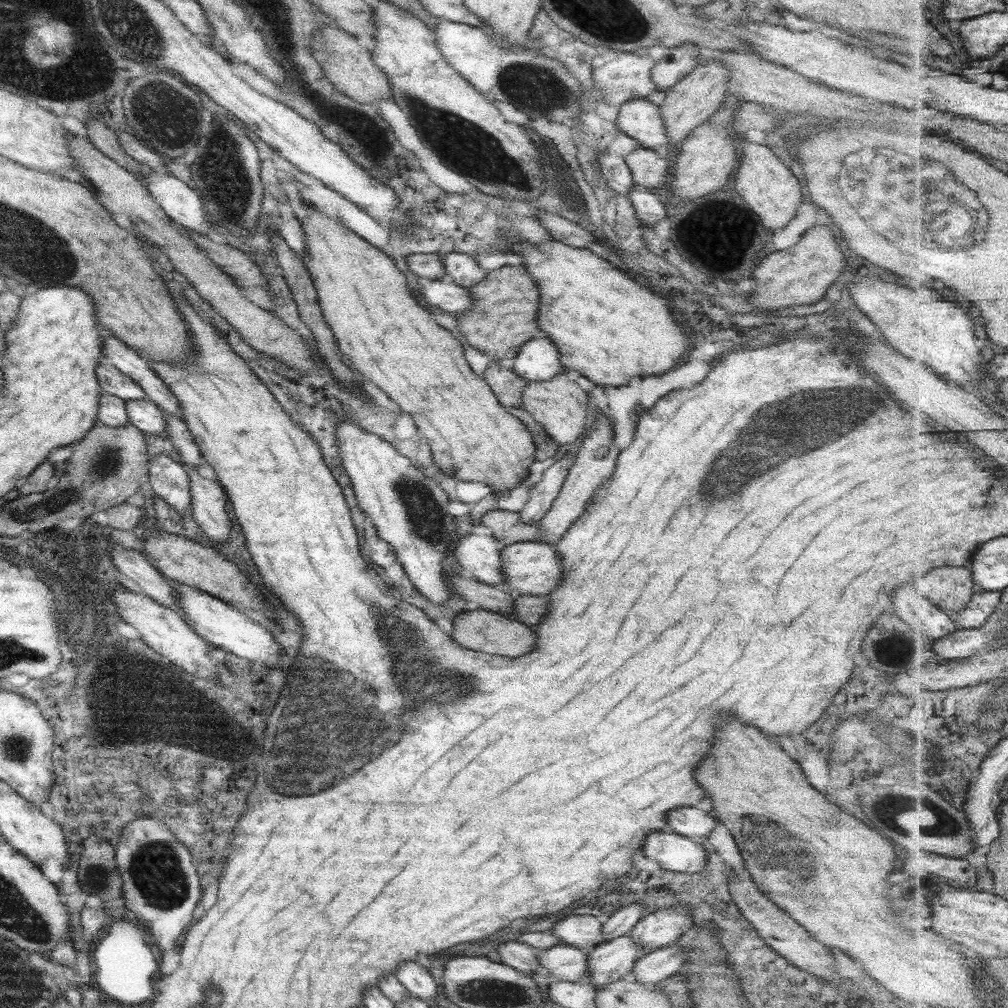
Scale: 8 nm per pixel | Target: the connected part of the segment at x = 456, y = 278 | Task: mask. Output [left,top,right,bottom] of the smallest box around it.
[441,253,486,290]

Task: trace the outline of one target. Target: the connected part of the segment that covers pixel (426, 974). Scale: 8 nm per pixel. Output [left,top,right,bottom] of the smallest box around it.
[395,962,438,1002]

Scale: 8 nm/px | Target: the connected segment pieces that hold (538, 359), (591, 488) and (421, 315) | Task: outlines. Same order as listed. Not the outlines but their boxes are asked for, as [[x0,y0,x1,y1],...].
[[510,337,564,382],[536,413,619,545],[267,202,535,496]]

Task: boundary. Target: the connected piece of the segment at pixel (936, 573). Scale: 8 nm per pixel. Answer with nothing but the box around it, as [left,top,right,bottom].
[911,568,978,615]

